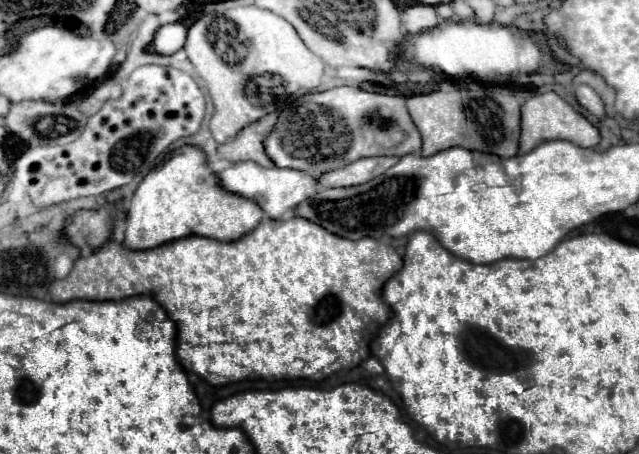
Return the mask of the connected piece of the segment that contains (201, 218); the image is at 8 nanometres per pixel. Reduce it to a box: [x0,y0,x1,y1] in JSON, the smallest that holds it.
[124,144,262,250]

